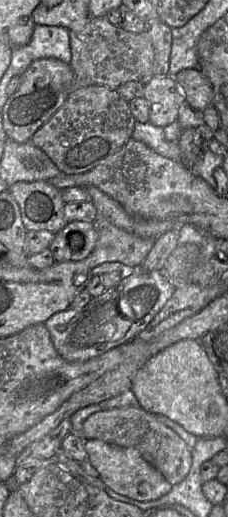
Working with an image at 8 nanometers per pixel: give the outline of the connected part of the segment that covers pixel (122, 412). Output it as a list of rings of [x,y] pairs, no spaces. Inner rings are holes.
[[[127,406],[99,411],[83,424],[81,435],[85,440],[98,439],[106,443],[137,450],[172,485],[182,482],[192,465],[192,448],[171,428],[161,423],[157,415],[140,406]]]

